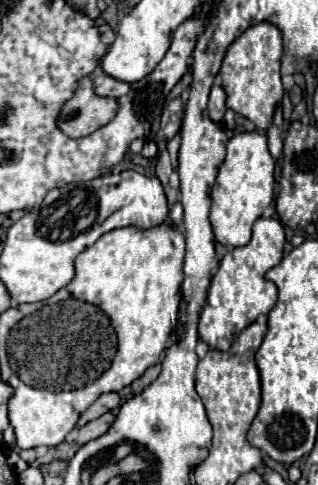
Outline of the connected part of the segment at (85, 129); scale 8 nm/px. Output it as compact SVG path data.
M81 79L75 95L63 105L57 117L57 127L71 139L87 137L99 127L107 125L115 113L117 101L97 97L91 79Z

